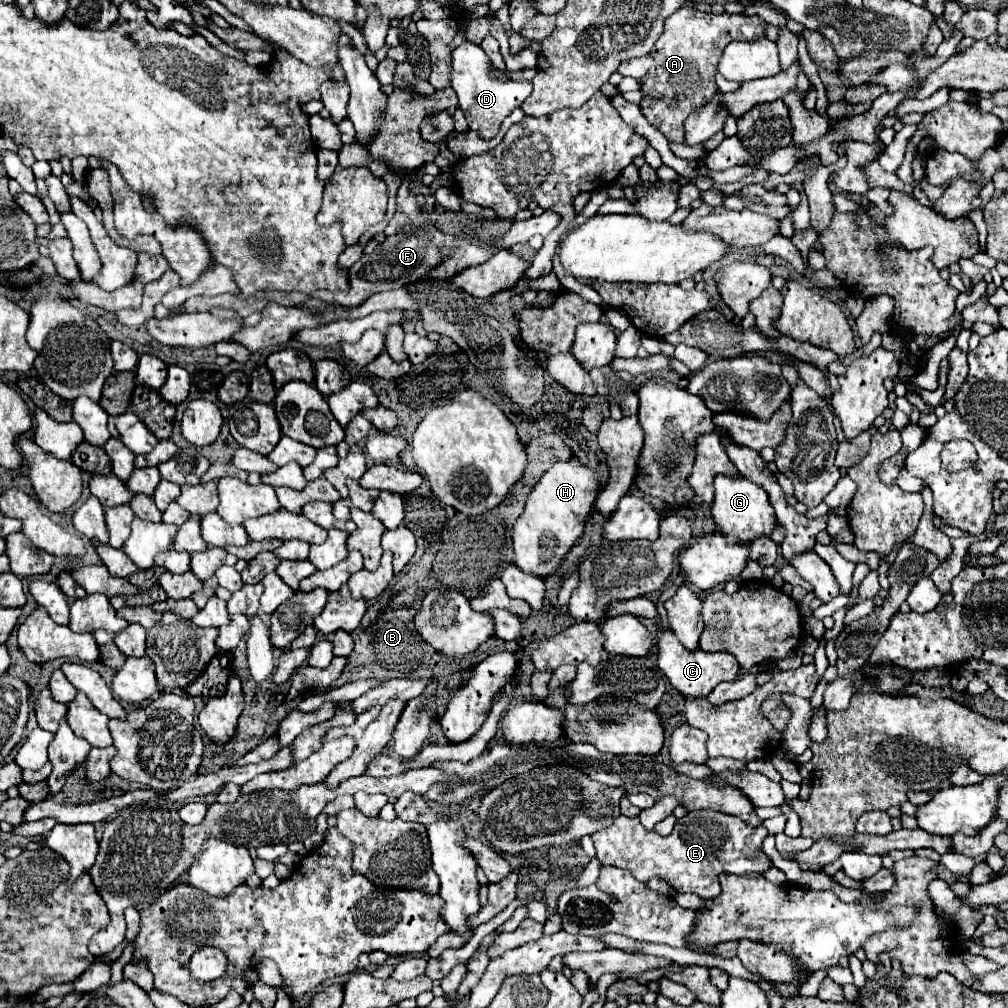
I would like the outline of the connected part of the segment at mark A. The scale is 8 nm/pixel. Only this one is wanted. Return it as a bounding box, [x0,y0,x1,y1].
[640,5,764,143]

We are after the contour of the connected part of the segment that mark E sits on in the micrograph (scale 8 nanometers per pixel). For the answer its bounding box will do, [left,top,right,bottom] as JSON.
[592,811,770,899]

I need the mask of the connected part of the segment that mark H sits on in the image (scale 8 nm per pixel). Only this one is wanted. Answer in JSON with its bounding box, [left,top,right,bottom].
[512,461,602,579]

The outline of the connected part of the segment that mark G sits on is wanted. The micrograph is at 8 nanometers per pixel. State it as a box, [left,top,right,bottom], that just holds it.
[712,475,776,543]

